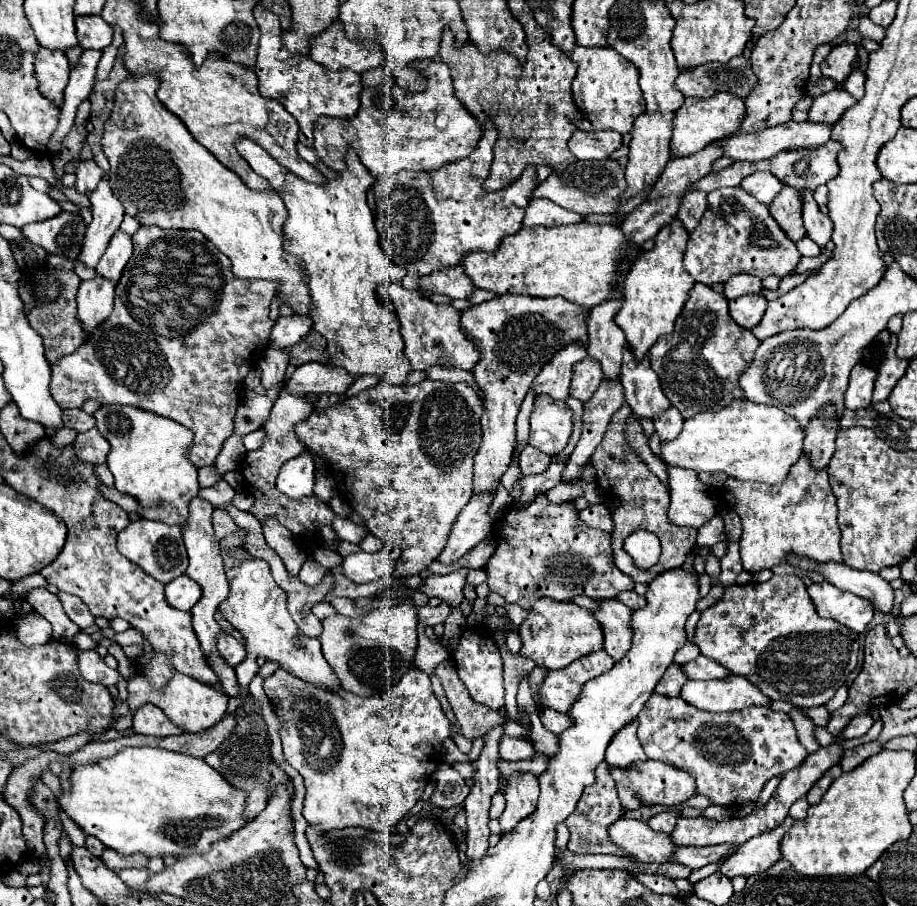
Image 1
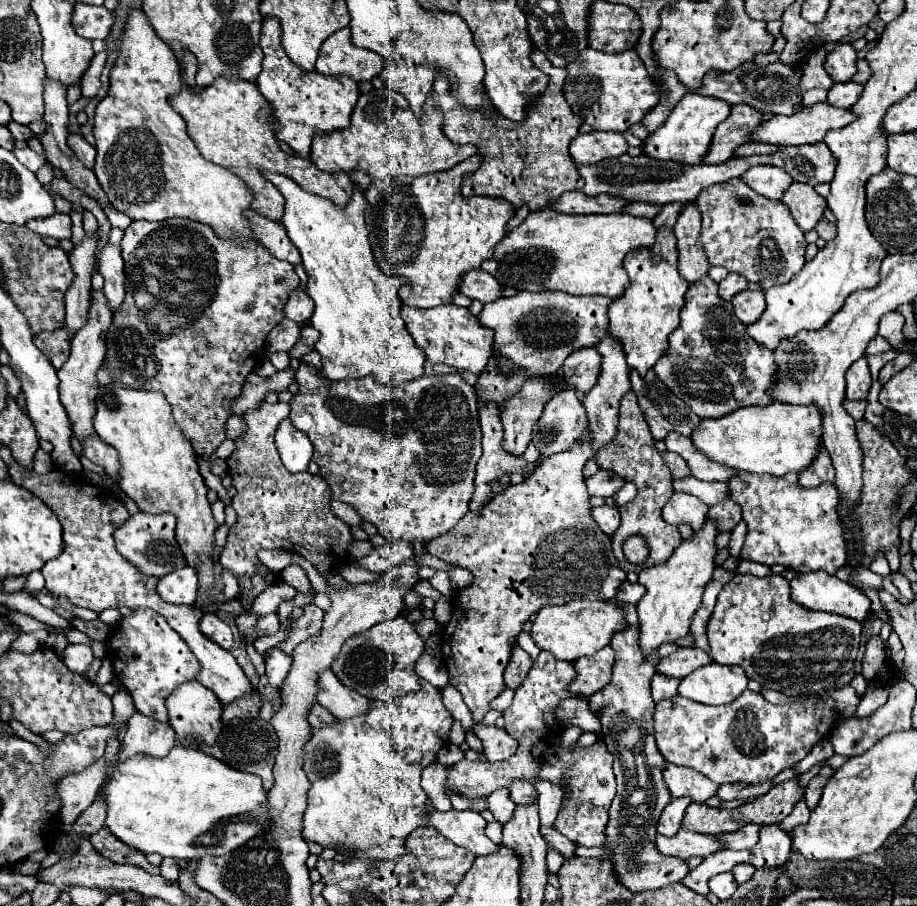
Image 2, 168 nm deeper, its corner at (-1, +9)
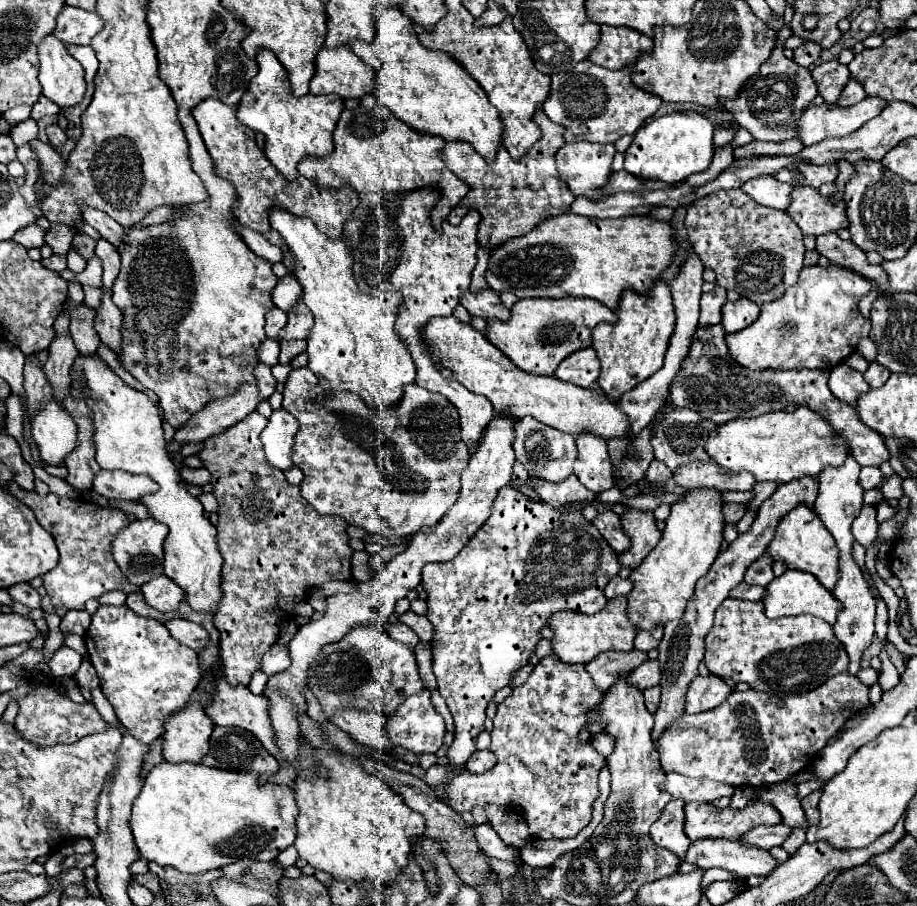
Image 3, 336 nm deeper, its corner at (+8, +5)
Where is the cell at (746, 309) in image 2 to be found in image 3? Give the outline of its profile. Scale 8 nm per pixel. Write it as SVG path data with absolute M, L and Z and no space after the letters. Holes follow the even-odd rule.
M737 299L737 301L727 301L723 305L723 329L727 333L737 333L745 327L749 327L757 317L759 317L761 307L757 303L753 303L751 299Z

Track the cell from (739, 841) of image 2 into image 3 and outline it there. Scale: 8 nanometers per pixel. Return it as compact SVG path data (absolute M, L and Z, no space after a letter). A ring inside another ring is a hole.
M779 823L779 825L773 825L773 827L755 827L753 831L749 831L747 835L741 837L743 843L749 843L749 845L755 845L755 847L763 847L763 849L773 849L775 845L781 845L787 837L789 837L789 831L791 827Z

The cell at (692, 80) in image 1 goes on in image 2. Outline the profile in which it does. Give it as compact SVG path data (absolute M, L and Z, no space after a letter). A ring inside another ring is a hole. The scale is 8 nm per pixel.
M750 61L742 63L742 67L736 67L734 71L712 71L710 75L706 75L706 79L702 79L702 87L698 87L698 93L724 99L730 105L748 103L762 113L792 115L794 105L800 101L796 91L800 75L802 75L800 69L792 69L780 61L766 67L758 67L754 61Z

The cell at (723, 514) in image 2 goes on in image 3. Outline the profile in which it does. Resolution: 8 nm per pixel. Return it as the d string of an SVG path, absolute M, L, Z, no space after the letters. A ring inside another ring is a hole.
M725 503L723 515L725 515L727 523L737 523L745 515L745 505L743 503Z

